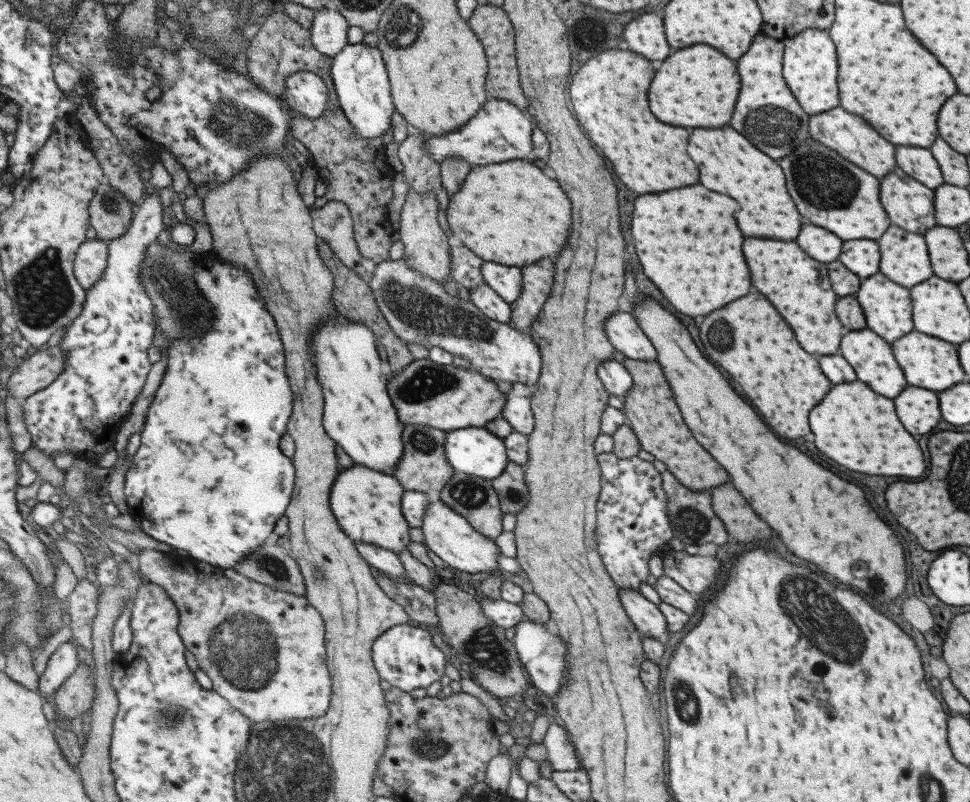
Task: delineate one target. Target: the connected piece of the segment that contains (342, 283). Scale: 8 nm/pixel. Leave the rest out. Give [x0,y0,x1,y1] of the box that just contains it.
[318,240,416,374]

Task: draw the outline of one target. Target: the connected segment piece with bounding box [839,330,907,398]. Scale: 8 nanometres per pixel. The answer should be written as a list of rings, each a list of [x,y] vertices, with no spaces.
[[[853,330],[847,332],[839,344],[841,356],[849,362],[849,366],[855,370],[857,380],[867,384],[873,392],[885,396],[885,398],[895,398],[903,388],[905,388],[905,378],[897,366],[897,362],[891,356],[891,348],[887,342],[883,342],[877,334],[871,330]]]

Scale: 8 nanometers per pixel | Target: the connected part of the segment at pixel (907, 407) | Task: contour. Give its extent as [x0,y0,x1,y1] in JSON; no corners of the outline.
[893,386,941,434]

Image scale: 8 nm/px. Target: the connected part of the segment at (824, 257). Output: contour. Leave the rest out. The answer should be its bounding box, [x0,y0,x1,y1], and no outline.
[795,224,841,262]

